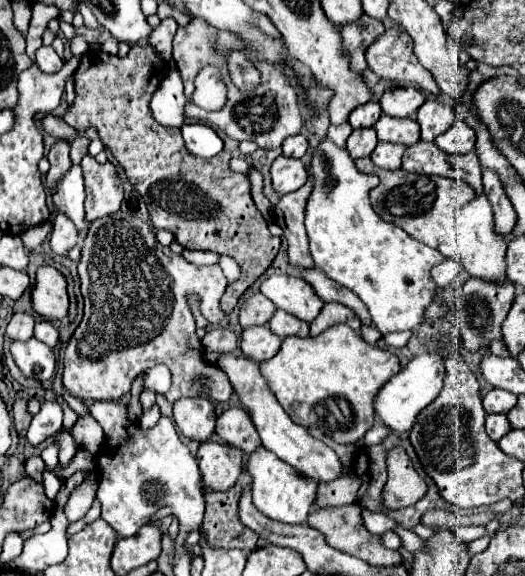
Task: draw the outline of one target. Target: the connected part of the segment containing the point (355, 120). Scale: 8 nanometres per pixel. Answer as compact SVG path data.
M369 101L357 109L351 111L349 123L353 129L363 129L363 127L373 127L377 119L381 117L381 107L377 101Z

